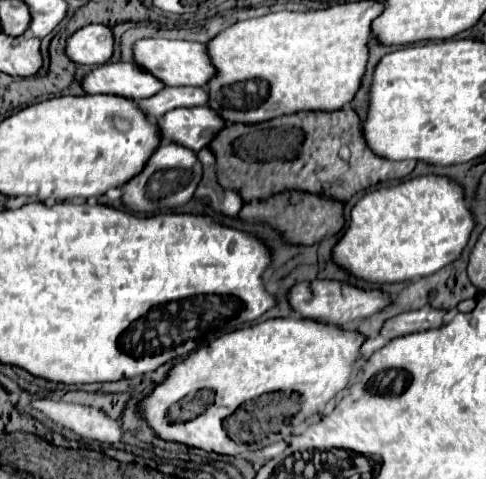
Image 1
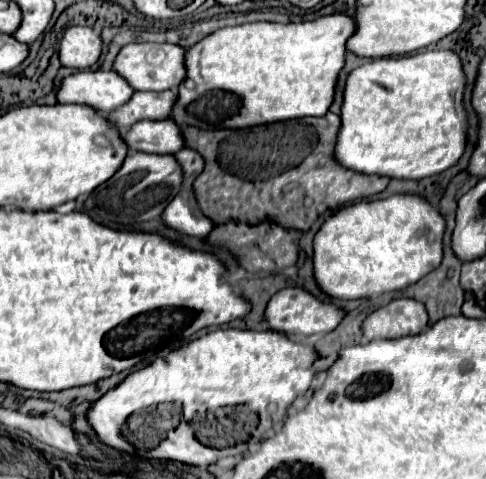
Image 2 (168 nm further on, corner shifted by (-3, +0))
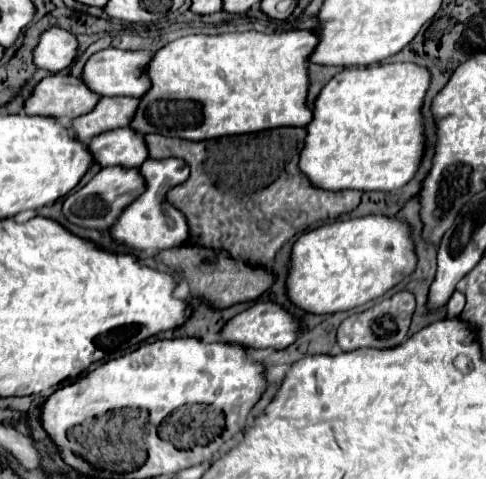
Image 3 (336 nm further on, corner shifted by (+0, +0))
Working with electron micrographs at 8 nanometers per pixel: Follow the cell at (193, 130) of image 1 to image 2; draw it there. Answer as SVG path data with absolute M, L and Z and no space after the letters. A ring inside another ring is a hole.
M170 118L142 120L124 134L124 140L128 140L130 152L138 150L148 154L176 154L186 148L182 128Z

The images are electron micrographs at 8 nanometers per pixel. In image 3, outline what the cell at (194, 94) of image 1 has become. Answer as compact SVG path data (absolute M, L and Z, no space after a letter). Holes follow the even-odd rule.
M101 98L91 112L75 118L69 130L79 142L87 144L93 136L99 136L101 132L129 126L135 110L137 98Z

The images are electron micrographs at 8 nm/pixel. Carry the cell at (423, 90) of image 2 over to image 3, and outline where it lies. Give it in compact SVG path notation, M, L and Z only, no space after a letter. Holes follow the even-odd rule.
M375 64L347 68L335 74L315 100L313 118L305 126L305 146L299 152L299 170L307 176L311 186L331 192L391 192L405 186L417 172L423 156L423 122L419 110L429 80L429 72L415 64Z

